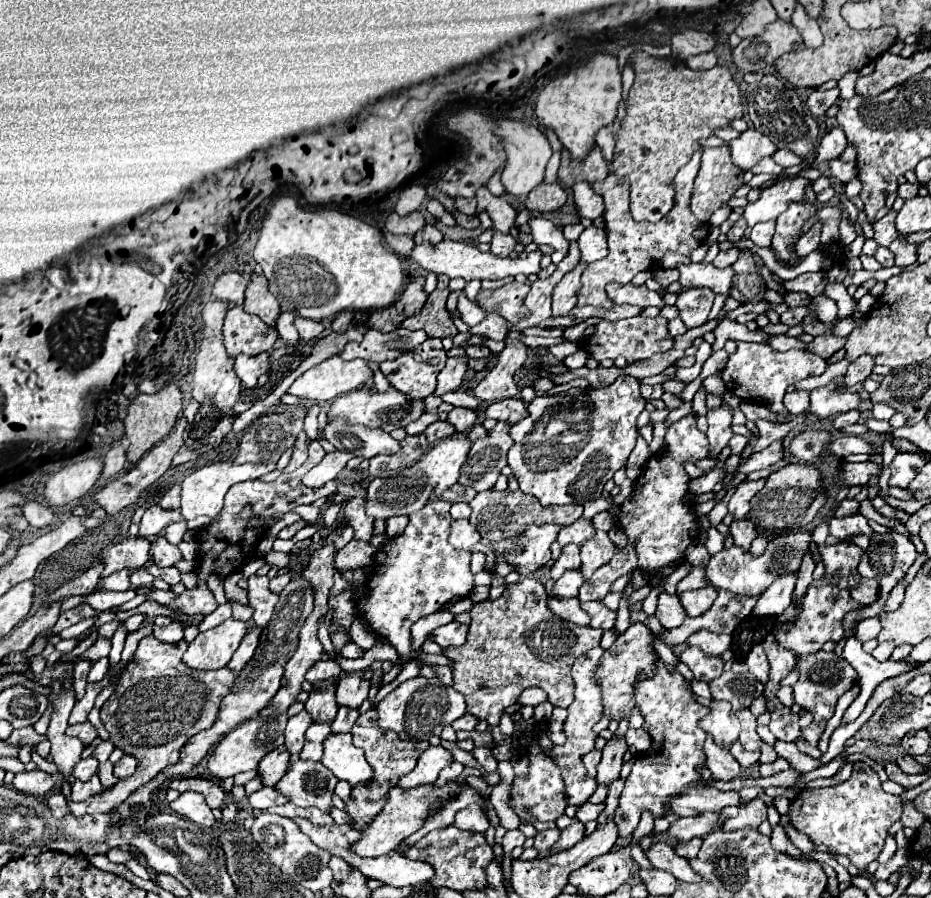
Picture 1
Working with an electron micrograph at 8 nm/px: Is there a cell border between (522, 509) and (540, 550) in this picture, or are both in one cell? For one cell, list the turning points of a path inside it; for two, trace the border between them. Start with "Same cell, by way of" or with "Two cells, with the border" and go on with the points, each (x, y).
Two cells, with the border (493, 543), (519, 538), (528, 529), (528, 526), (531, 525), (554, 523), (560, 525), (561, 527)

